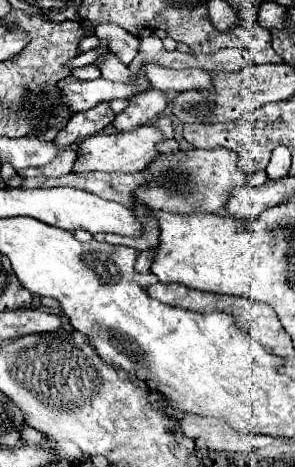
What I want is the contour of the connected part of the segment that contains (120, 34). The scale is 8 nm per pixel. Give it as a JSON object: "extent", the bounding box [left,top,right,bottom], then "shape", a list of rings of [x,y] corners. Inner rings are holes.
{"extent":[96,23,140,65],"shape":[[[102,23],[102,25],[96,25],[96,35],[100,39],[108,39],[110,41],[110,51],[124,63],[128,65],[134,55],[138,53],[138,45],[140,45],[140,39],[130,35],[126,29],[122,29],[120,25],[116,23]]]}

